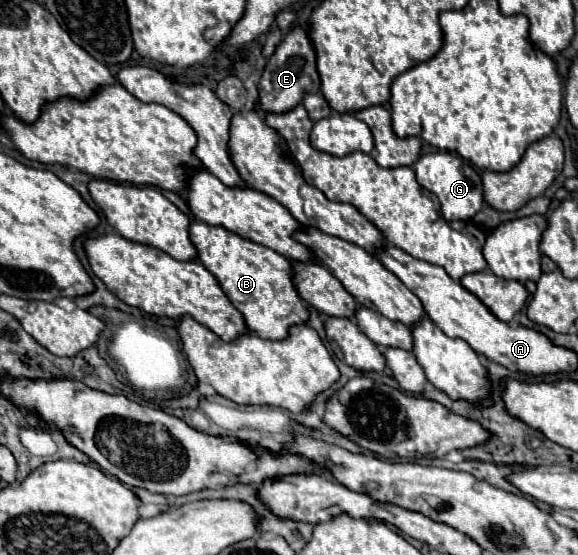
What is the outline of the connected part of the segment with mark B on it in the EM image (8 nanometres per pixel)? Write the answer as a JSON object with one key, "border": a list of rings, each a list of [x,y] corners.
{"border":[[[203,221],[191,223],[189,239],[197,249],[197,259],[209,273],[215,275],[233,307],[243,315],[249,331],[261,339],[285,339],[291,325],[307,321],[307,305],[297,295],[293,285],[293,269],[289,259],[265,245],[239,237],[225,227],[207,225]]]}

